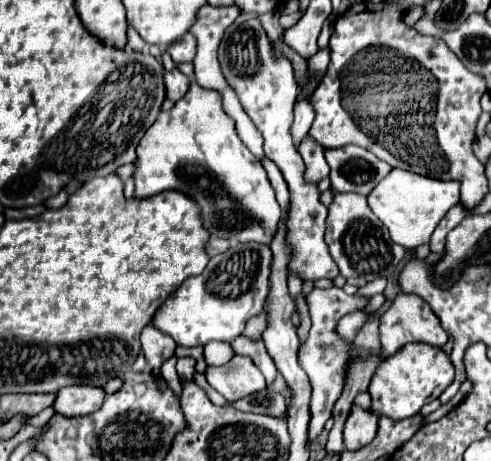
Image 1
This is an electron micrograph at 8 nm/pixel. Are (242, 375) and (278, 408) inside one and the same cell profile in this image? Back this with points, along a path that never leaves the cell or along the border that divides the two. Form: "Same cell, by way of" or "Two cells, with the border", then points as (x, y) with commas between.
Two cells, with the border (231, 404), (237, 402), (238, 400), (241, 400), (243, 397), (253, 394), (254, 392), (262, 391), (264, 388), (267, 387)

